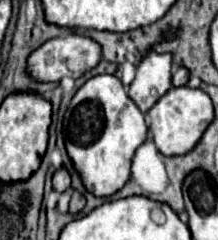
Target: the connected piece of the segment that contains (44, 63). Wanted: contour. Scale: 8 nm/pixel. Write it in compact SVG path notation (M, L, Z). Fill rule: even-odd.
M67 34L59 38L51 38L45 44L41 44L37 50L33 50L27 58L27 76L35 78L37 82L59 82L63 76L79 78L87 70L91 70L101 60L101 48L97 42L93 42L87 36Z

